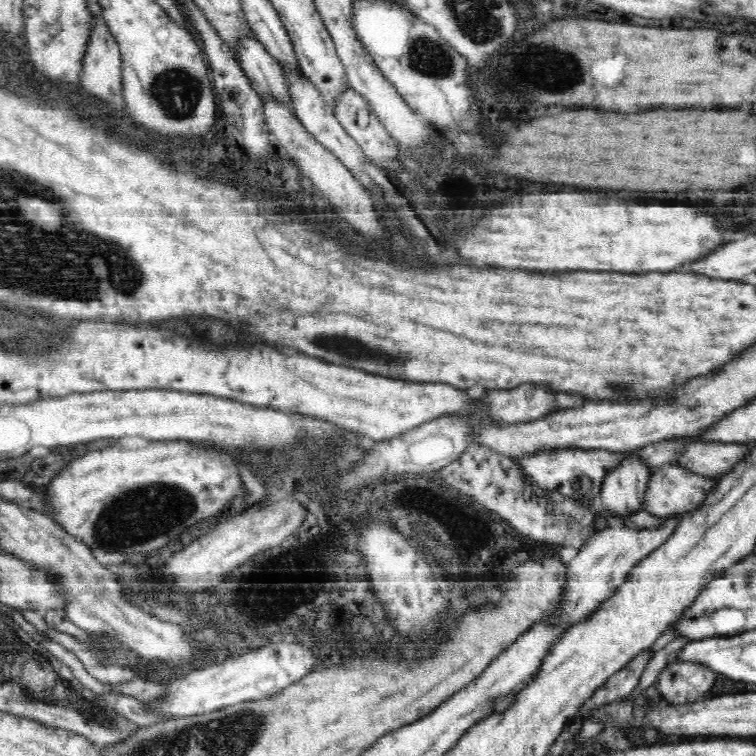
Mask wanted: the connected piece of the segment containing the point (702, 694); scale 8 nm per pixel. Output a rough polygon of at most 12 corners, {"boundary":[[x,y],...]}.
{"boundary":[[670,660],[656,682],[666,702],[692,706],[708,696],[716,672]]}

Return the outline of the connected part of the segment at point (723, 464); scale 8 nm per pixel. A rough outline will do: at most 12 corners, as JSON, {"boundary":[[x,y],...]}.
{"boundary":[[696,443],[679,466],[716,481],[751,455],[752,445]]}

